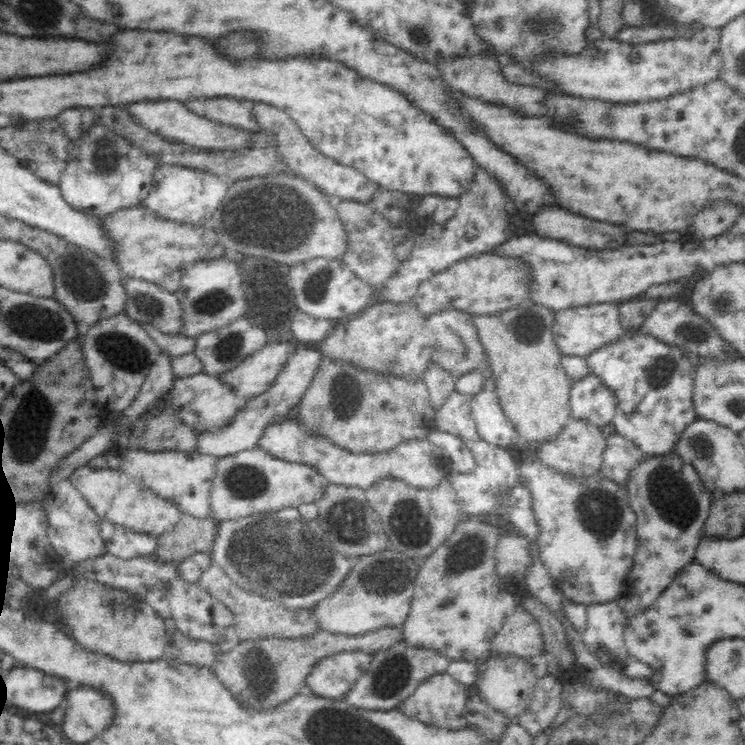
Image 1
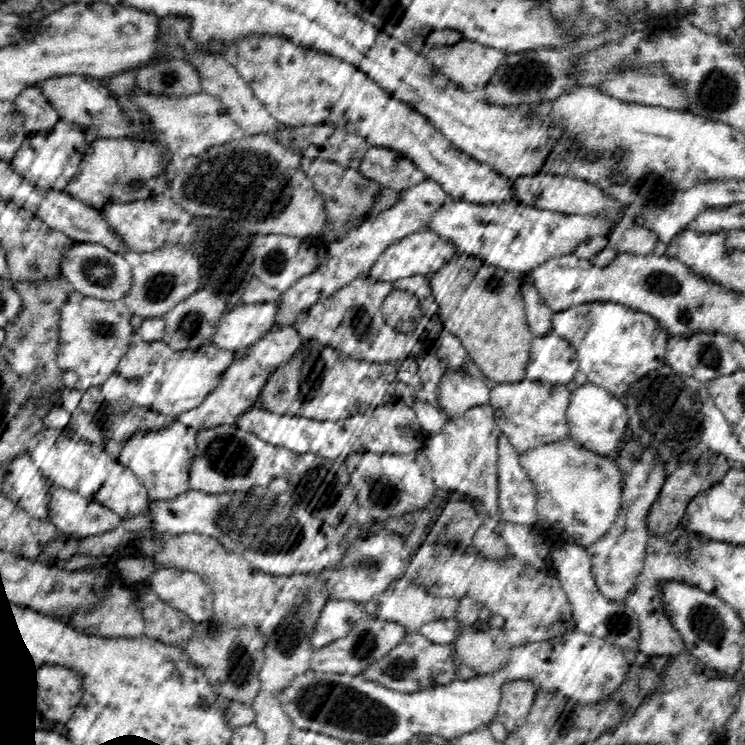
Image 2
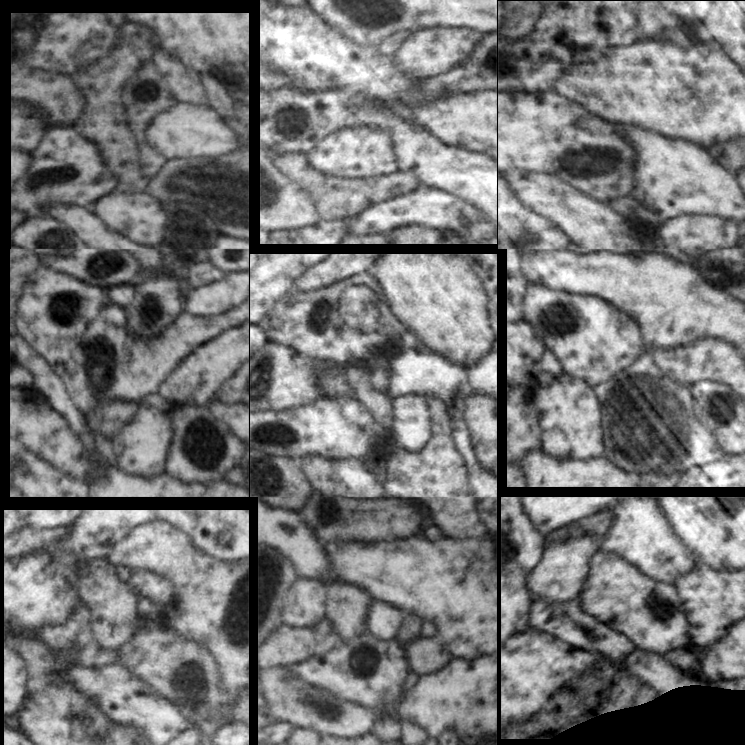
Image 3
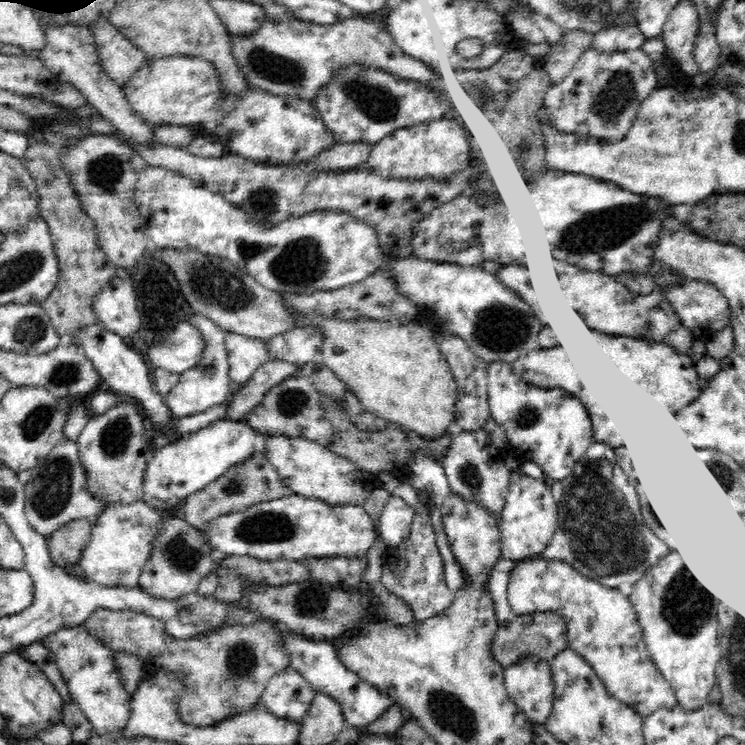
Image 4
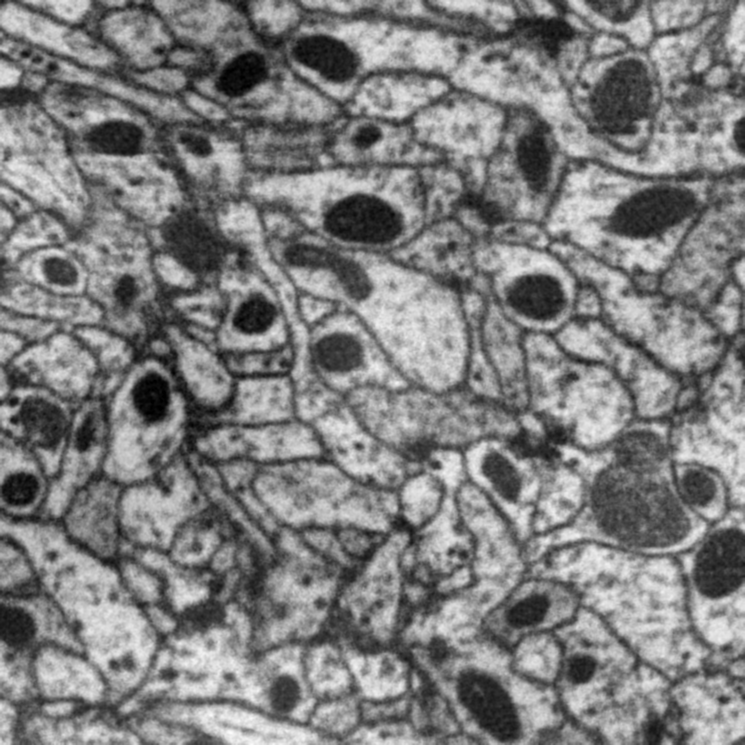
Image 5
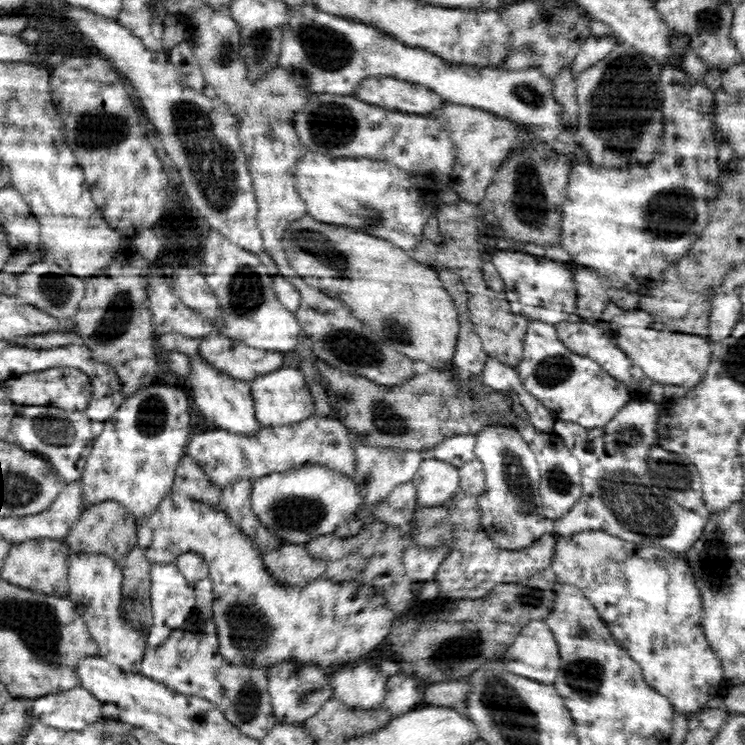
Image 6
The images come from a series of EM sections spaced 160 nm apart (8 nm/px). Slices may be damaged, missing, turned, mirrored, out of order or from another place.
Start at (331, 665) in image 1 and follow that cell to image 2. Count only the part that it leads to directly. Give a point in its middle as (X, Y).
(339, 617)

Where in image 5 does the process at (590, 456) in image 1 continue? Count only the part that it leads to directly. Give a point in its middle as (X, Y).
(514, 720)

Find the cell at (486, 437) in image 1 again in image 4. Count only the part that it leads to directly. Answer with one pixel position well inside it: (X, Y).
(395, 524)

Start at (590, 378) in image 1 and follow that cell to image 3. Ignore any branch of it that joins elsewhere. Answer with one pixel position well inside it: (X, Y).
(515, 359)

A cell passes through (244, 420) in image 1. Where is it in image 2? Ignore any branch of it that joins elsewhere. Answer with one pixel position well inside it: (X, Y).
(242, 391)

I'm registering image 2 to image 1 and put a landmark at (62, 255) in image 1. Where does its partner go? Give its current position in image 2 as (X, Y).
(25, 229)

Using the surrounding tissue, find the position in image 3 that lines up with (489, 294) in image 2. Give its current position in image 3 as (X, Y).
(453, 285)

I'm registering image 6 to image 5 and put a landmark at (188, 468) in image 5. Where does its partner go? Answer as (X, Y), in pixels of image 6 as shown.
(195, 475)

